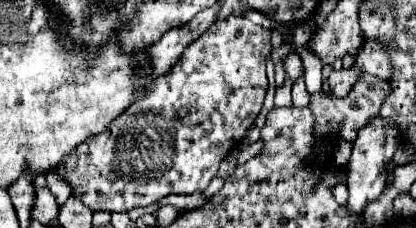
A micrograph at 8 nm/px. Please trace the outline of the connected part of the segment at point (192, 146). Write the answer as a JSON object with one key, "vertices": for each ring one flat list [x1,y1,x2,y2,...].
{"vertices":[[227,16,217,20,207,34,187,46,167,74,147,86,147,94,141,100,133,102,103,132,93,134,63,158,57,166,59,176,71,182,73,194,85,206,107,212,145,208,169,194,203,192,217,174,221,160,243,144,247,130,255,124,263,108,269,88,265,56,271,50,271,30,253,24,245,16]]}

